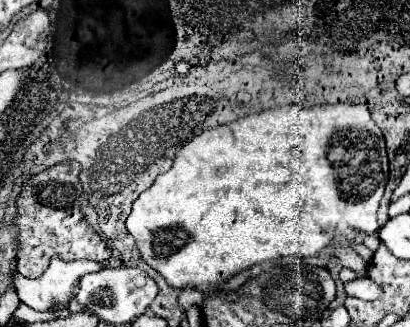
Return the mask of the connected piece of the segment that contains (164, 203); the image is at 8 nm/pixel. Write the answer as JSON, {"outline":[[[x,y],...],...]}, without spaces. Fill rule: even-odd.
{"outline":[[[291,104],[291,106],[261,110],[261,112],[243,116],[231,124],[205,130],[201,136],[195,136],[189,144],[185,144],[177,152],[171,170],[157,176],[153,186],[147,188],[133,202],[133,210],[127,216],[127,230],[135,238],[141,258],[153,270],[157,270],[171,288],[179,288],[179,290],[193,288],[203,294],[211,294],[225,280],[233,278],[239,272],[249,270],[251,266],[263,264],[267,260],[275,260],[281,256],[317,256],[337,238],[337,234],[339,234],[337,226],[341,222],[345,222],[351,230],[361,232],[365,236],[375,234],[377,232],[377,208],[383,198],[387,176],[389,176],[389,162],[387,162],[387,152],[385,152],[385,138],[383,138],[381,130],[375,126],[375,122],[371,120],[367,106],[363,106],[363,104],[317,104],[317,106],[305,108],[299,104]]]}

